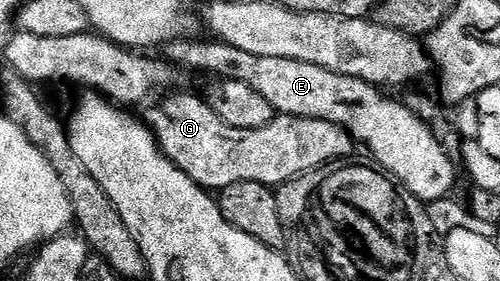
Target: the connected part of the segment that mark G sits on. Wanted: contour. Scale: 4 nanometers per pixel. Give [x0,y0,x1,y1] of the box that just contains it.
[155,95,355,190]

